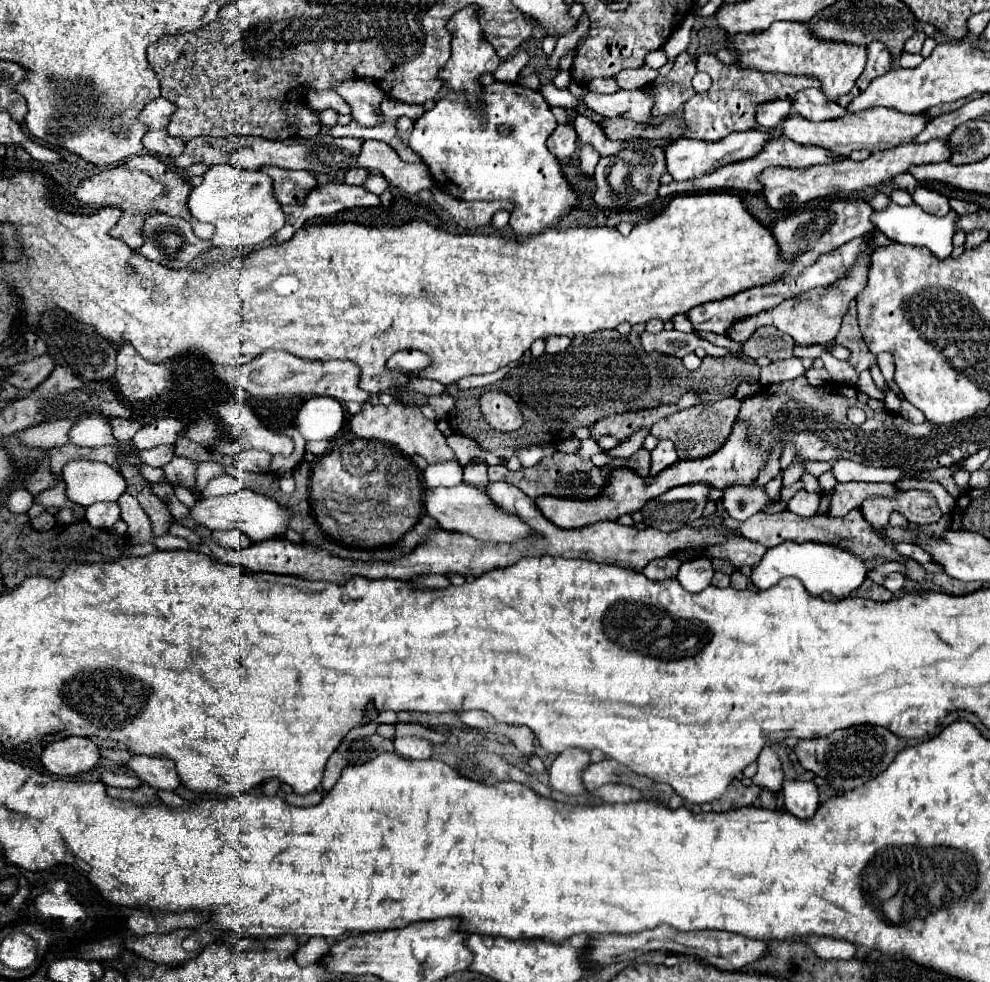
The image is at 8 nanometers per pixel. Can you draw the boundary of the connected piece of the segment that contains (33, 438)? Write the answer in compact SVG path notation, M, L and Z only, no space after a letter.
M58 419L34 425L26 431L16 433L14 437L20 437L20 441L28 447L62 447L68 443L68 433L72 429L72 421Z

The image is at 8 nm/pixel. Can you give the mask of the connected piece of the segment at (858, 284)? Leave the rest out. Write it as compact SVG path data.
M860 253L860 257L856 259L856 265L852 267L854 273L848 273L846 277L842 277L840 281L828 285L828 287L820 287L820 289L810 289L808 293L800 293L800 297L792 297L784 303L780 303L774 309L768 309L764 313L752 315L752 317L744 317L740 321L736 321L732 327L728 327L726 337L730 337L732 341L746 341L758 327L764 325L772 325L776 329L780 329L782 333L788 333L798 345L828 345L834 341L840 325L842 325L842 317L848 311L848 303L856 297L856 293L860 293L868 281L868 253Z

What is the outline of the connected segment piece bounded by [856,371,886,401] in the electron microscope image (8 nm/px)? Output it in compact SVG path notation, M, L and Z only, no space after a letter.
M864 371L864 373L860 373L860 379L858 379L858 385L856 385L862 393L866 393L868 397L874 397L874 399L880 399L880 401L884 401L884 391L880 391L878 387L876 387L876 383L872 381L872 377L870 377L870 373L868 371Z

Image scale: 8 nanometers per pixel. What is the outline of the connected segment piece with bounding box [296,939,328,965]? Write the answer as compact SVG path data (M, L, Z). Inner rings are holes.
M324 939L324 945L304 945L304 949L298 949L298 951L296 951L296 963L298 963L298 965L316 963L318 957L326 955L326 951L328 951L326 939Z

